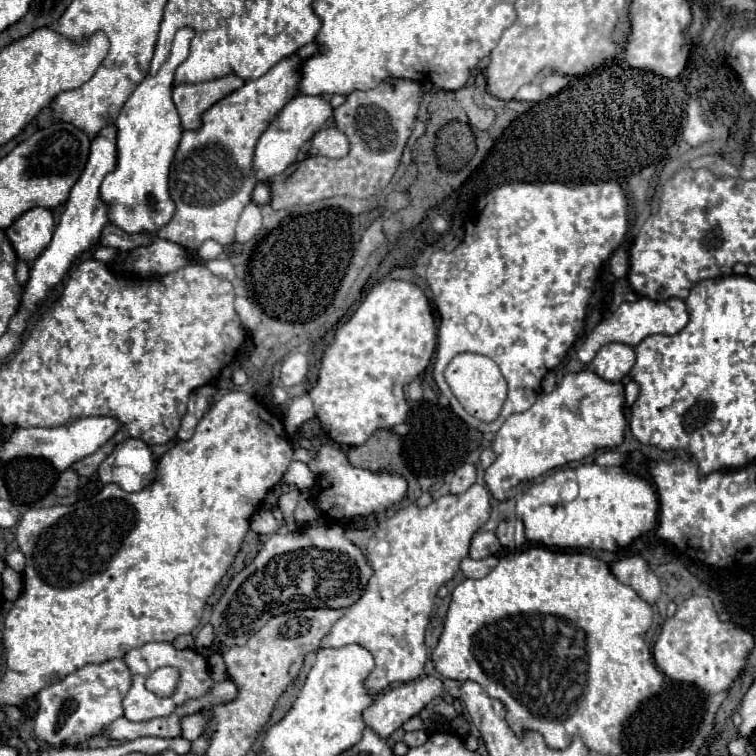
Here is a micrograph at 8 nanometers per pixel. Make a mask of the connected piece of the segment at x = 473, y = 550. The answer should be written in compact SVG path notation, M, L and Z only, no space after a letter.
M479 531L473 539L471 539L471 547L469 547L469 557L471 559L485 559L491 555L497 555L501 551L501 543L495 537L495 533L491 531Z

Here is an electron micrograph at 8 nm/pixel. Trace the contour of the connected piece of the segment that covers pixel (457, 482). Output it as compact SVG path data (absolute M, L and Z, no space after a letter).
M465 463L455 471L455 475L451 479L451 485L449 485L449 491L453 495L465 493L473 483L475 483L475 465L467 465Z

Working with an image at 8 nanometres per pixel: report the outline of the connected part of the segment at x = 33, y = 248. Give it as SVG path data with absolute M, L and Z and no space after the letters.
M35 207L23 213L5 233L19 259L35 261L35 257L39 257L39 253L43 253L43 249L49 245L53 229L53 213L49 209Z

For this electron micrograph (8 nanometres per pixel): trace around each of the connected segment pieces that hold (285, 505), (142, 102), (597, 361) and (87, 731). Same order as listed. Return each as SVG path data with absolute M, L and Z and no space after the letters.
M291 489L287 495L279 497L279 509L283 511L283 519L285 519L285 523L287 523L287 527L291 531L297 531L297 525L295 525L295 519L293 519L293 511L295 511L297 499L299 499L299 491L297 489Z
M183 27L177 31L171 55L153 77L145 77L133 95L123 105L117 127L117 167L101 183L101 201L107 207L109 223L121 231L155 233L167 225L175 213L175 201L169 195L169 167L181 139L181 121L171 99L175 69L187 59L193 29Z
M607 343L605 347L599 349L597 357L593 359L593 371L609 381L617 383L621 381L633 367L635 363L635 349L623 343Z
M111 659L99 665L85 665L83 669L67 675L59 683L45 687L37 695L39 711L35 717L35 737L61 749L65 745L85 743L91 737L101 737L105 727L123 717L123 697L131 689L131 673L123 659Z

